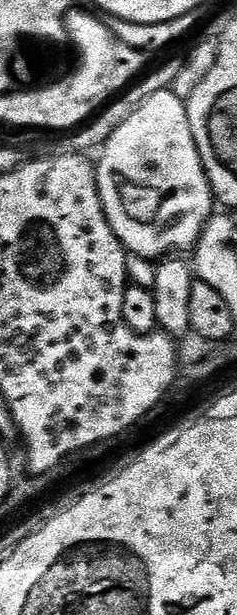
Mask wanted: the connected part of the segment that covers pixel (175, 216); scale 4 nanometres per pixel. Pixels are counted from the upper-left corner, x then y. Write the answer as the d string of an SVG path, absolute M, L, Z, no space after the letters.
M170 88L149 96L149 100L136 108L129 120L125 120L125 124L121 124L121 128L109 136L99 156L97 173L101 204L124 250L137 257L163 260L179 252L175 250L190 251L198 244L207 219L213 214L213 195L199 149L193 140L193 132L189 128L184 99L177 97Z

